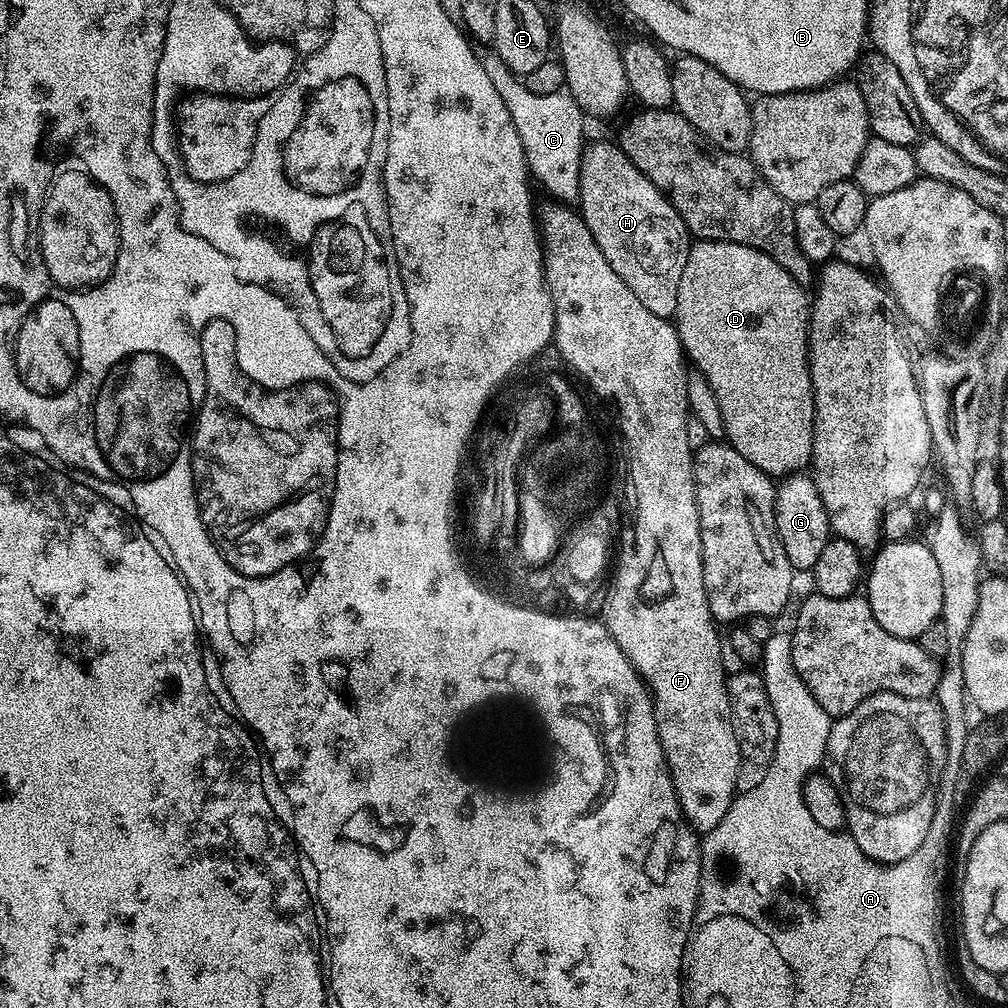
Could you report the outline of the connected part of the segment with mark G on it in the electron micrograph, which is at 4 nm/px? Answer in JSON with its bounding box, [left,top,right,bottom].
[772,474,830,573]

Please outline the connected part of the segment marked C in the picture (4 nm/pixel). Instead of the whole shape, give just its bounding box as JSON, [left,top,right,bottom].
[479,50,585,202]

